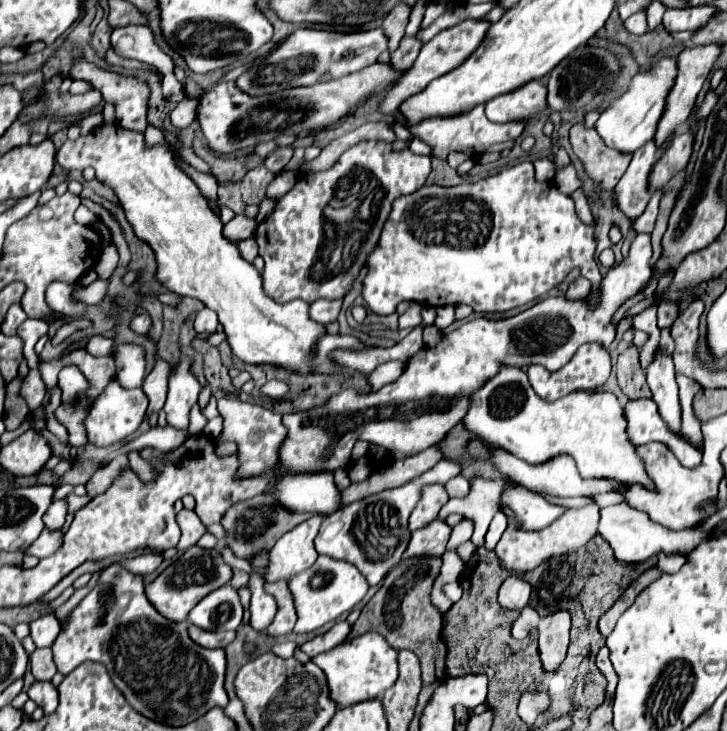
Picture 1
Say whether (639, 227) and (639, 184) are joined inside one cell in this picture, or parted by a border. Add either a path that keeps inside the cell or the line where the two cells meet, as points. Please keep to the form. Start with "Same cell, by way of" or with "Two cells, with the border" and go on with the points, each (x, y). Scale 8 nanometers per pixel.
Two cells, with the border (630, 223), (632, 221), (635, 221), (645, 212), (645, 209), (647, 208), (649, 201), (651, 200), (653, 192)

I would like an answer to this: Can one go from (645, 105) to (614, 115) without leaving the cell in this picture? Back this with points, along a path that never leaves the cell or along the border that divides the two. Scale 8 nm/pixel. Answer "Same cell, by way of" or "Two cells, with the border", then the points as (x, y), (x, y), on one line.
Same cell, by way of (629, 111)

